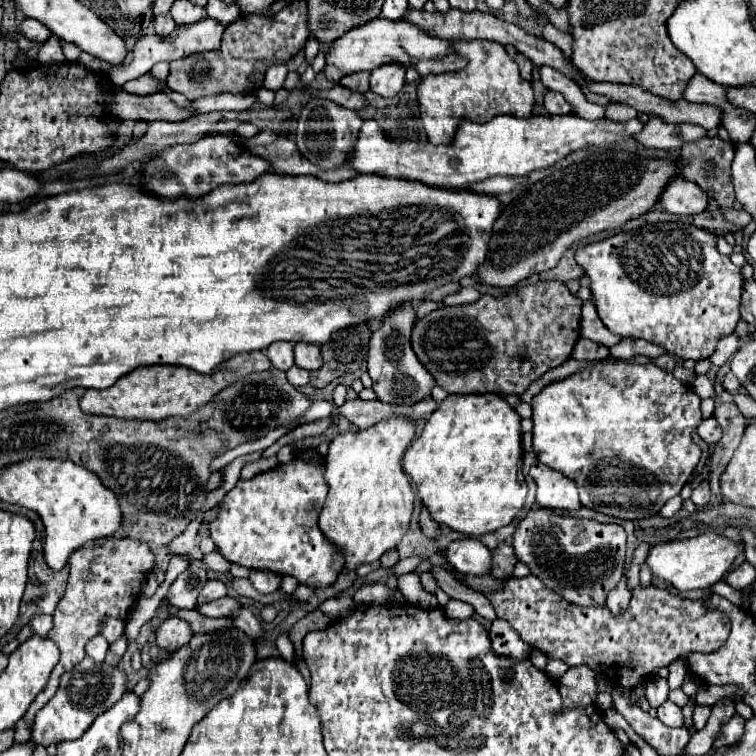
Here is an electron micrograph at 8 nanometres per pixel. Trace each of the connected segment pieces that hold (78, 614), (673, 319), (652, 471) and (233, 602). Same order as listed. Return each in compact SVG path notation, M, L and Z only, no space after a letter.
M108 538L100 546L84 546L82 550L76 550L76 554L70 558L70 576L64 598L58 602L54 610L54 628L48 632L48 638L60 648L60 660L54 666L46 688L36 696L36 700L24 714L24 720L28 722L30 730L34 726L36 712L54 696L60 676L84 660L84 646L100 632L98 622L106 616L126 620L134 604L138 602L140 586L146 574L150 574L154 568L156 556L144 542Z
M646 224L636 230L620 232L602 242L582 244L576 250L576 262L590 278L594 304L606 328L618 336L642 338L658 344L672 356L692 358L696 362L710 358L718 340L732 334L740 318L740 268L716 250L712 232L692 224Z
M610 360L606 364L596 364L594 368L580 370L580 372L576 372L574 376L570 376L566 380L560 380L560 382L554 382L554 384L542 388L542 392L534 396L532 408L534 408L534 416L532 416L532 420L534 420L534 440L532 440L532 446L534 446L534 452L536 452L538 460L578 482L582 506L592 508L592 510L602 512L602 514L616 516L616 518L632 518L634 520L634 518L646 518L646 516L658 514L660 508L672 496L680 494L684 482L690 480L690 476L692 476L692 472L694 472L694 468L696 468L696 464L702 456L700 446L694 442L696 428L702 422L700 398L694 394L694 390L690 386L676 380L670 372L660 370L656 364L644 364L642 366L642 364L626 364L626 362L618 362L618 360Z
M224 596L220 600L208 602L206 606L200 606L198 610L204 616L210 616L210 618L230 618L232 614L236 614L238 610L242 610L242 604L236 598L232 598L232 596Z

